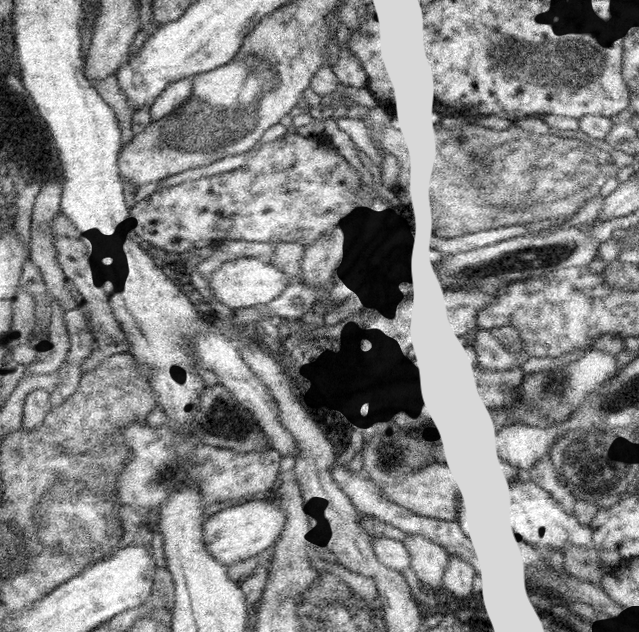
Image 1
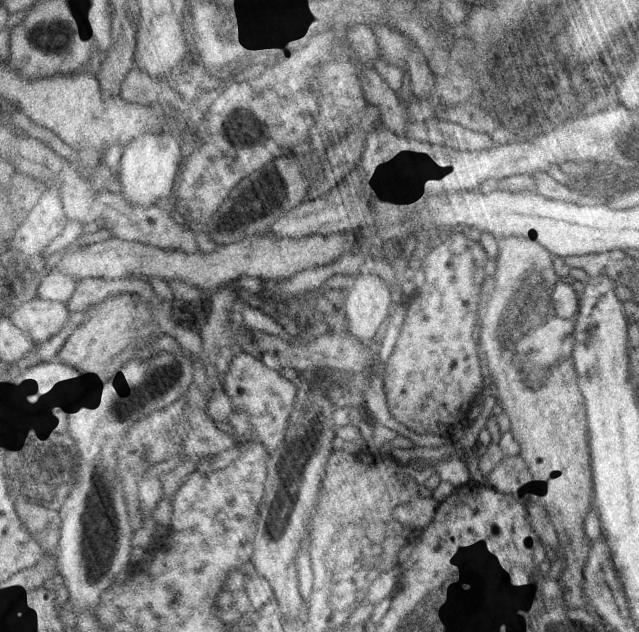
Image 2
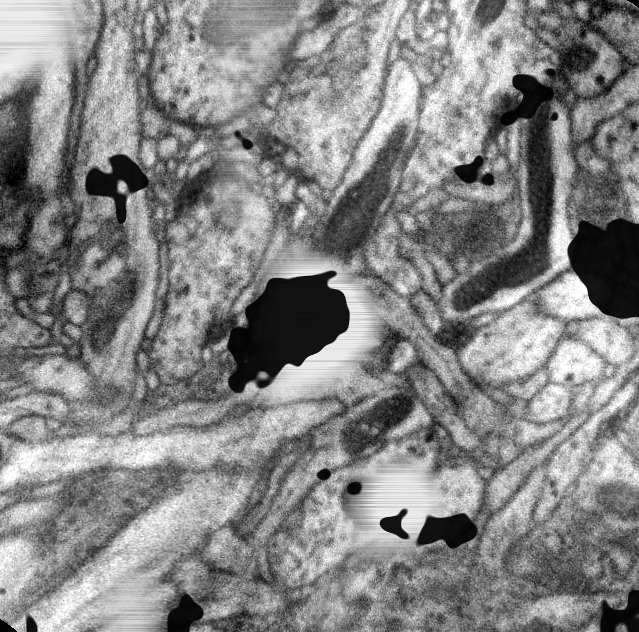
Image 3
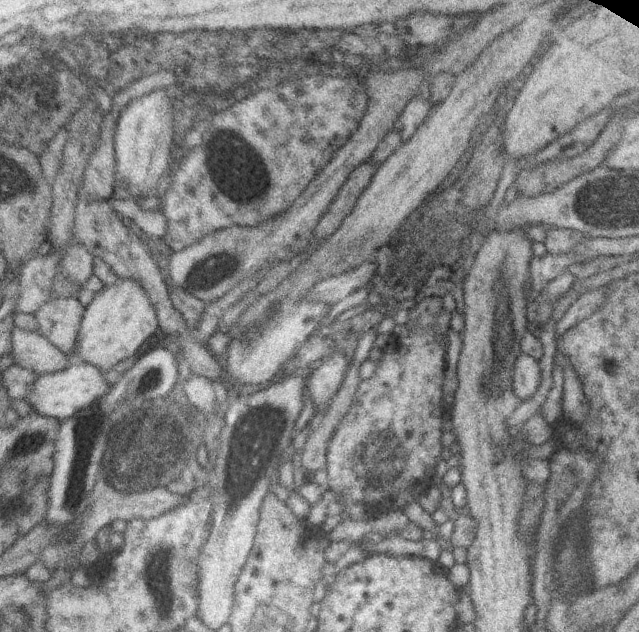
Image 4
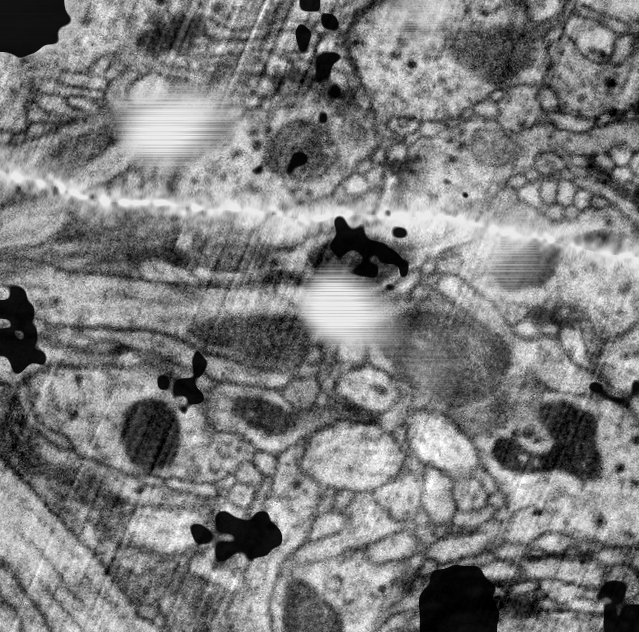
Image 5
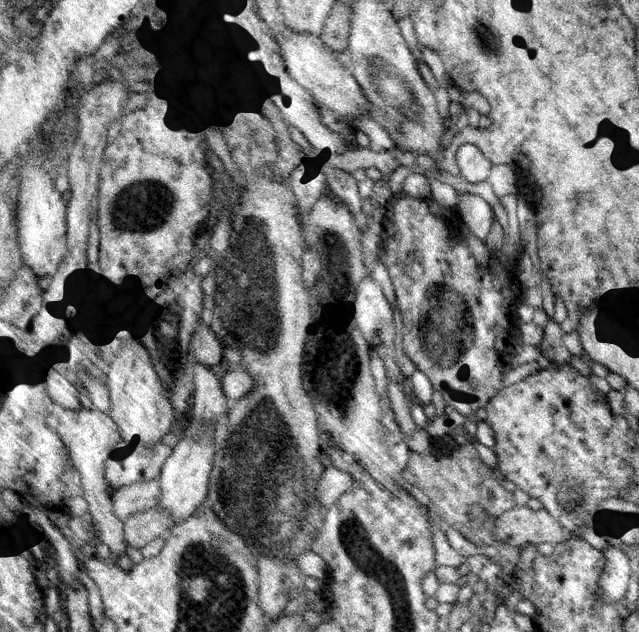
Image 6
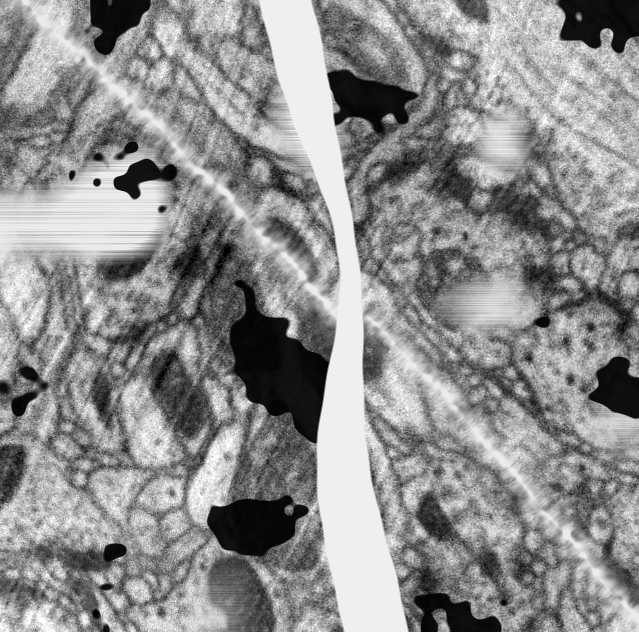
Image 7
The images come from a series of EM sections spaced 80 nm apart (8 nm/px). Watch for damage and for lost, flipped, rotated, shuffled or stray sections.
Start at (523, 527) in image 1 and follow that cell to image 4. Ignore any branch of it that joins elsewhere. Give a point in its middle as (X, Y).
(60, 396)

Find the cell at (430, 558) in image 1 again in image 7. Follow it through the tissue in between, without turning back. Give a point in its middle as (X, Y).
(161, 495)

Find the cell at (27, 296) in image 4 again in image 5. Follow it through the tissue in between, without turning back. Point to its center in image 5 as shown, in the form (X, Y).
(400, 546)

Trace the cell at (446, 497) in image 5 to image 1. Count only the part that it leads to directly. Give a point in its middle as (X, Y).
(459, 579)

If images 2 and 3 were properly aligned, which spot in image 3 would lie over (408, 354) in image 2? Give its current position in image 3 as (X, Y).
(236, 271)

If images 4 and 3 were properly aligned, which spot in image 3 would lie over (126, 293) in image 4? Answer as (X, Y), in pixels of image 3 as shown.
(490, 386)

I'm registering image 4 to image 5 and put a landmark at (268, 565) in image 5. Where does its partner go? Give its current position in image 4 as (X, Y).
(68, 172)

